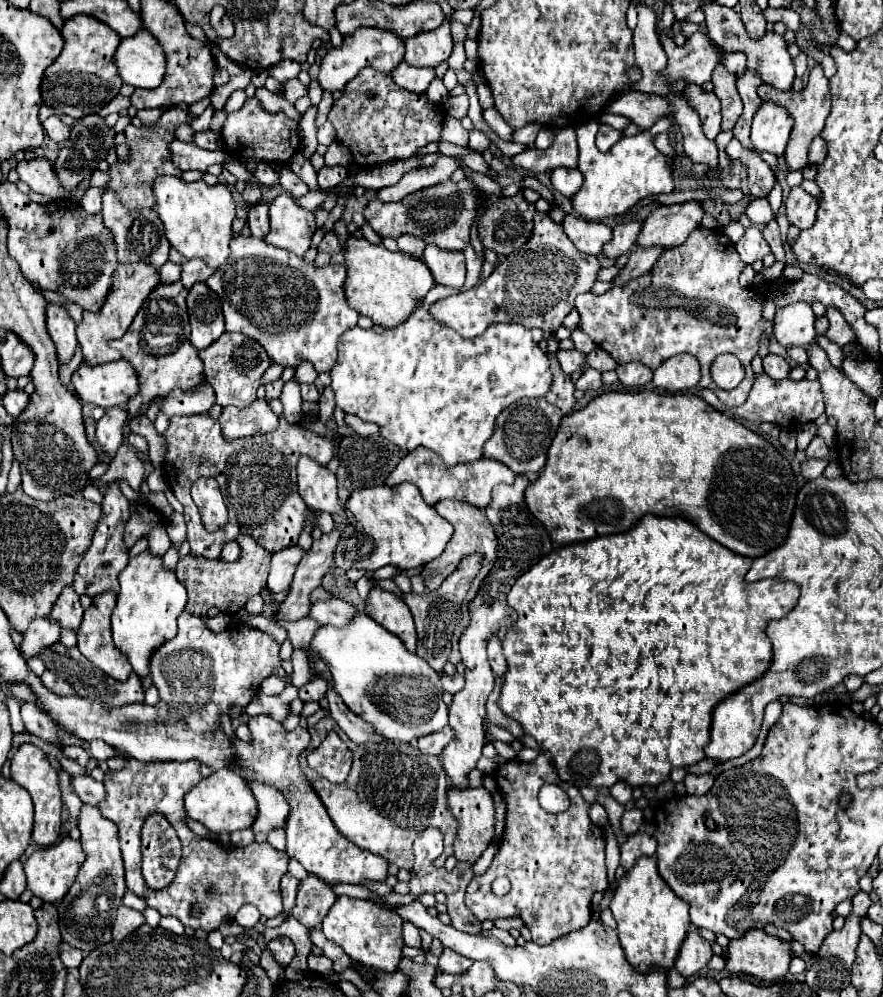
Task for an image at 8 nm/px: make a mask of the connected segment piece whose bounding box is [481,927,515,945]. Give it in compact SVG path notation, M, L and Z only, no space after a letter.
M493 927L493 929L489 929L489 931L483 929L481 935L493 935L493 937L497 937L501 943L505 943L505 945L515 945L513 935L511 935L509 931L501 931L501 929L497 929L497 927Z

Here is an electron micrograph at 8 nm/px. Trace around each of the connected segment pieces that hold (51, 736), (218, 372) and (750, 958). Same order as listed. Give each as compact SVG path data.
M21 703L21 717L23 717L23 723L25 723L25 729L35 735L35 737L41 737L49 743L55 743L59 745L59 739L57 739L57 725L37 709L37 705L33 703Z
M225 331L207 349L201 349L199 357L205 363L205 381L215 389L217 403L221 407L227 405L235 405L239 409L249 407L249 403L253 403L255 399L255 391L259 387L261 375L271 365L267 351L255 339L241 333L229 333L229 331Z
M761 927L749 929L741 939L733 939L727 945L727 971L731 973L745 973L761 981L775 981L789 971L791 961L791 945L781 941L779 937L767 935Z

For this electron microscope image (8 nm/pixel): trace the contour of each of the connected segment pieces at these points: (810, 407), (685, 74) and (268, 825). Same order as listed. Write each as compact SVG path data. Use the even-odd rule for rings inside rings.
M761 373L755 377L755 383L753 383L753 389L747 397L747 401L739 407L727 407L723 405L713 391L709 389L703 389L701 391L701 397L711 405L715 407L717 411L729 415L729 417L737 417L737 419L745 419L747 423L763 423L763 421L769 421L769 423L787 423L787 425L795 425L795 423L807 423L807 421L813 421L815 417L819 417L823 411L825 411L825 403L823 403L823 395L821 395L821 385L817 381L809 381L809 379L801 379L801 381L791 381L791 379L783 379L783 381L775 381L771 379L769 375Z
M699 31L693 33L683 47L677 47L677 45L675 45L671 39L667 39L667 37L661 37L661 45L663 45L665 53L667 53L667 67L665 67L665 71L663 71L661 75L663 75L665 79L671 79L671 81L685 79L687 83L703 85L705 81L711 79L711 73L713 73L715 65L721 61L721 55L719 55L721 49L717 49L717 45L713 45L713 43L709 41L709 37L707 37L705 33L699 33Z
M249 783L249 787L259 805L259 815L251 829L255 833L267 833L273 827L283 827L283 821L289 811L289 803L285 801L285 797L275 787L263 783Z

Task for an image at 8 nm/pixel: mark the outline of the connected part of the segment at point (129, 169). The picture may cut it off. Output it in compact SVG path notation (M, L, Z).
M169 107L155 125L151 127L135 127L129 125L125 129L125 143L129 147L129 157L127 159L117 159L115 163L109 165L107 173L111 175L111 181L107 185L109 191L117 193L121 203L125 203L125 207L129 211L137 211L137 209L145 209L145 207L153 207L153 179L157 179L159 175L181 175L181 171L177 167L173 167L173 161L169 159L169 143L173 141L173 131L177 127L177 123L181 121L189 121L193 115L179 109L179 107Z

